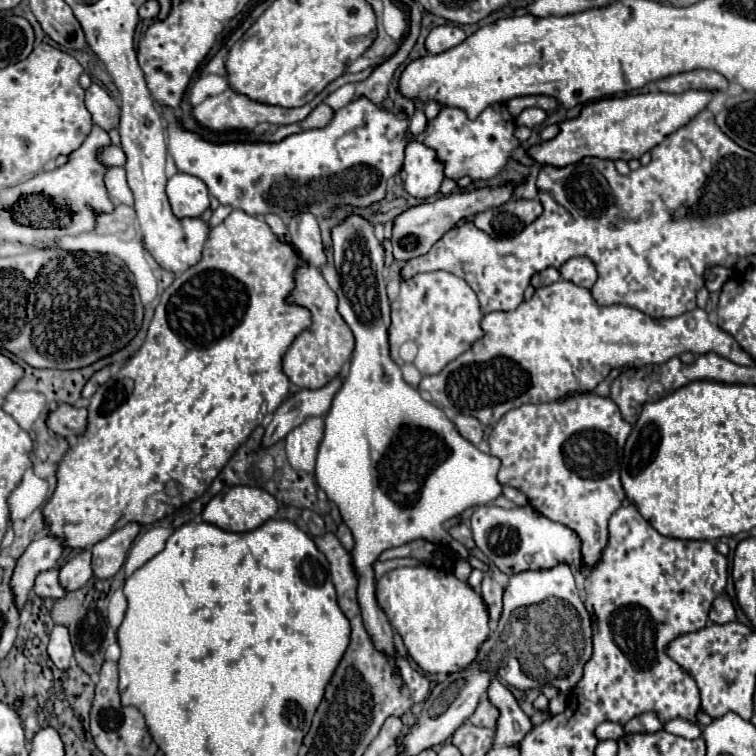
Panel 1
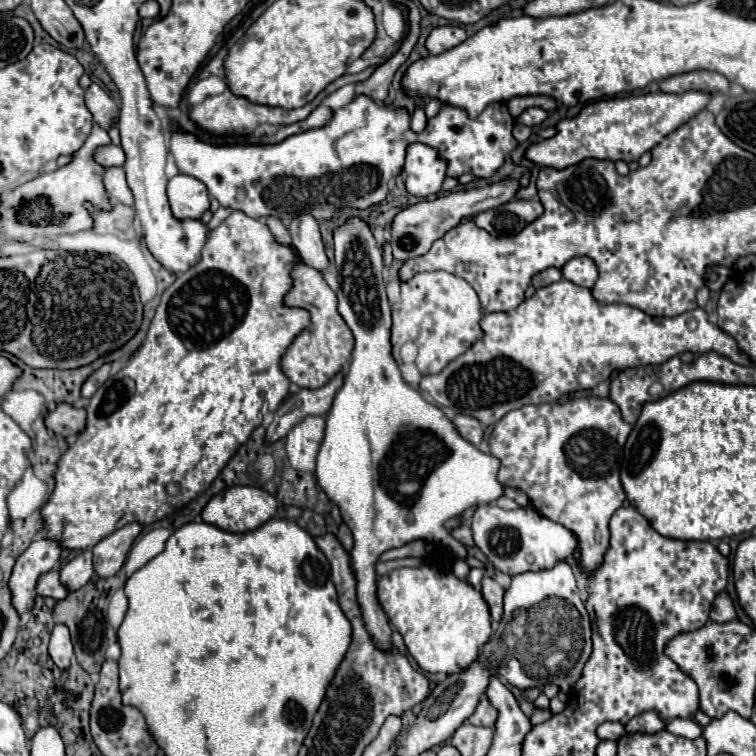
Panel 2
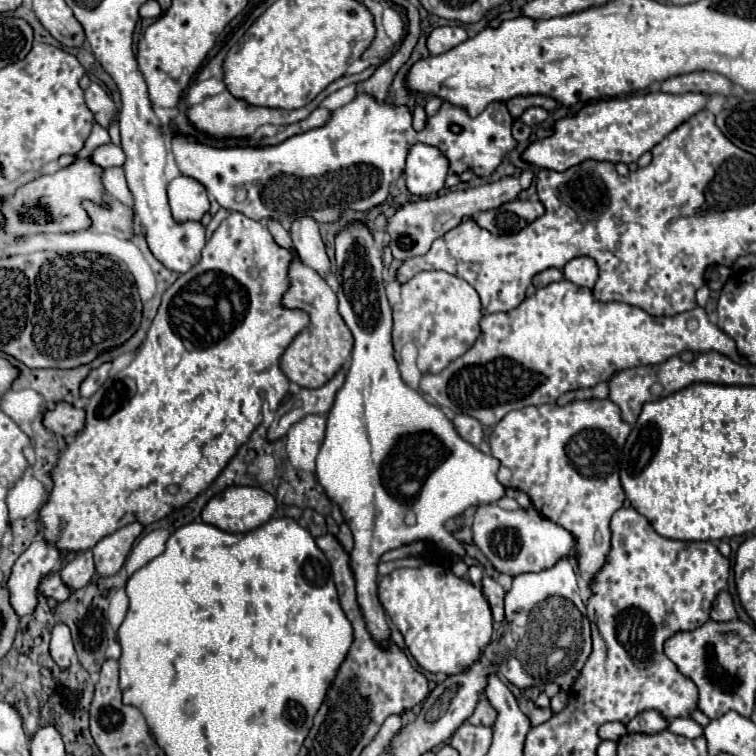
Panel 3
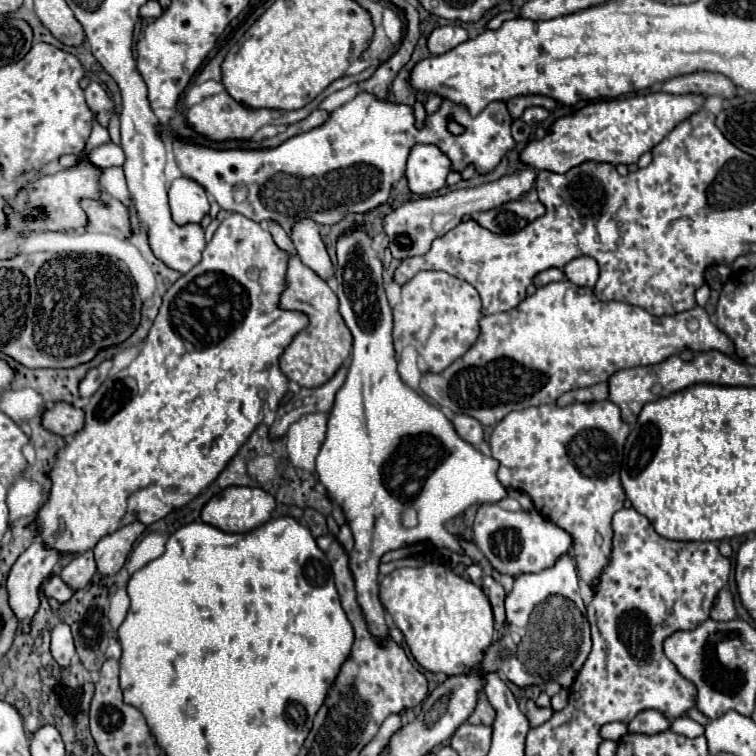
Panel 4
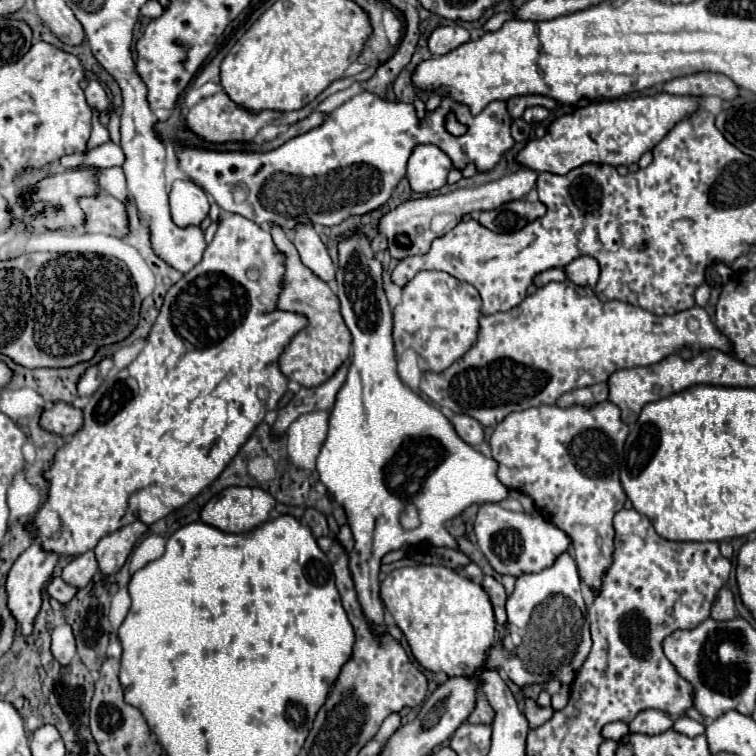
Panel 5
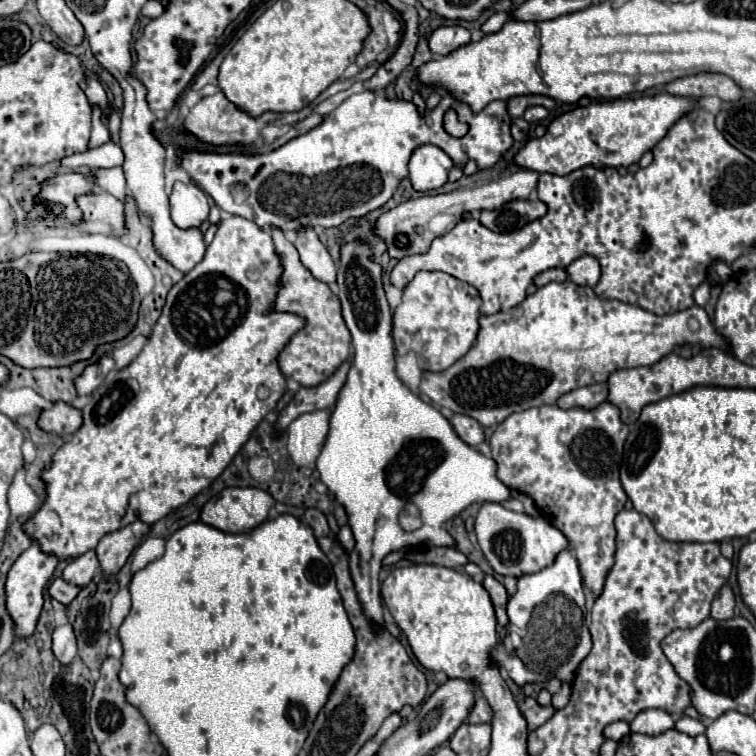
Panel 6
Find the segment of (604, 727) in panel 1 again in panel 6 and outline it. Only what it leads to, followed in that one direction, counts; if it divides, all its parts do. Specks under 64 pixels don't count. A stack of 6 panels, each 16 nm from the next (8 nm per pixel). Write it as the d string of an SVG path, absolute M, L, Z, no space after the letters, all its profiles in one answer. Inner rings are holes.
M620 720L620 722L612 722L612 724L608 724L608 726L604 728L602 734L604 734L604 738L610 738L610 740L616 740L616 742L618 742L618 740L620 740L622 736L626 736L628 732L630 732L630 726L628 726L626 722Z

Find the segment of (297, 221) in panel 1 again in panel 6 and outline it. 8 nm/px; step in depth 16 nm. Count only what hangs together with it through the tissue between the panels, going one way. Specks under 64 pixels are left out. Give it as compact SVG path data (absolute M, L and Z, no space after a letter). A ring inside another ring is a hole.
M300 226L296 230L296 240L294 246L300 254L302 264L322 282L330 284L336 280L336 266L326 250L326 246L320 242L318 234L310 226Z

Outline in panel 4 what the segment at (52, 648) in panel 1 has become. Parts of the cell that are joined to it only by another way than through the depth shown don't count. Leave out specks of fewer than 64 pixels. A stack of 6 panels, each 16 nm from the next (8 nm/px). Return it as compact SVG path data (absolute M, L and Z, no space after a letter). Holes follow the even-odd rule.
M58 624L52 630L52 648L50 648L50 652L52 652L52 658L60 664L60 668L70 666L70 660L76 654L76 650L74 650L74 640L72 640L68 624Z

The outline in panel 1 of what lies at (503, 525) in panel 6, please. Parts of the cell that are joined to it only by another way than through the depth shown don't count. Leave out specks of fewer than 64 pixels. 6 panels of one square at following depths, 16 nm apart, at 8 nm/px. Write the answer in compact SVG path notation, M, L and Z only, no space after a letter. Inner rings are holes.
M494 504L480 506L470 518L470 528L476 546L504 574L568 564L574 576L580 576L580 538L576 536L576 532L564 528L564 524L556 524L546 516L540 516L540 512L536 512L532 506L518 506L510 510L498 508Z

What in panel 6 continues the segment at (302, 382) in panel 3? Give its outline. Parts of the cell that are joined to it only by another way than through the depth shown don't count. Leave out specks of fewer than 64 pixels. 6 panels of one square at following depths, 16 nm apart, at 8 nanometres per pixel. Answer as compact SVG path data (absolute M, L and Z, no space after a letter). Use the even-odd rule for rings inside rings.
M270 228L270 234L276 244L276 250L282 256L282 264L284 264L282 288L276 298L276 310L292 312L292 314L306 318L306 326L292 336L290 344L280 354L278 364L280 364L282 374L286 378L296 380L300 386L308 386L308 388L318 386L324 380L328 380L336 372L336 368L350 356L352 336L344 324L338 296L328 288L328 284L316 280L312 272L300 262L294 244L286 240L280 228Z

